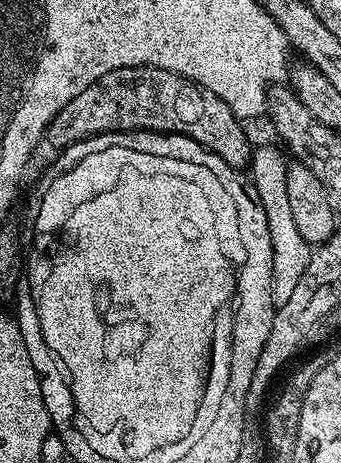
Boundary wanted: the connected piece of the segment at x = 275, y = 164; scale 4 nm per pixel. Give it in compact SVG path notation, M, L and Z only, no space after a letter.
M277 145L274 146L253 147L248 163L248 177L254 183L256 196L260 196L260 204L264 204L264 216L268 216L268 236L272 236L272 300L275 307L280 307L291 299L300 276L308 267L312 248L304 236L300 236L295 218L292 217L288 201L287 155Z

